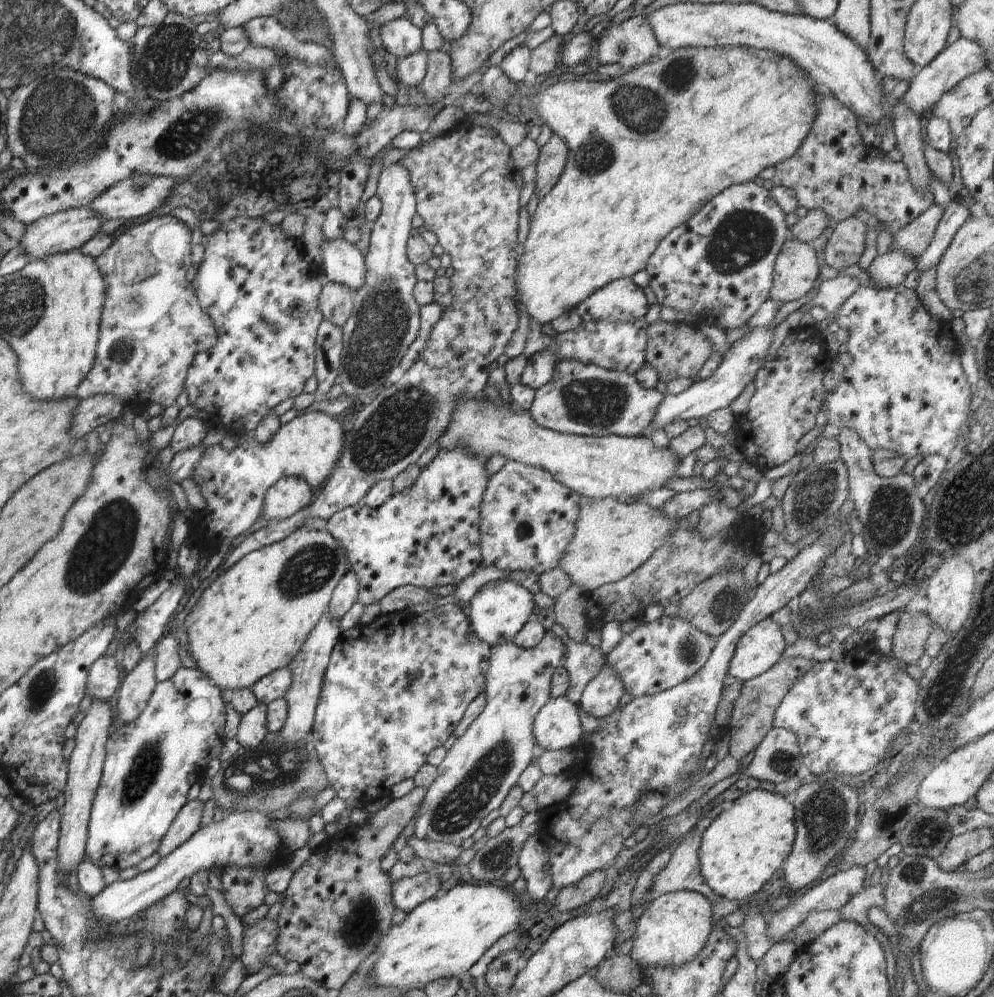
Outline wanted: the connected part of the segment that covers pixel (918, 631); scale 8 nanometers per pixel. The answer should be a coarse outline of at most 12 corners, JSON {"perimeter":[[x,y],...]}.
{"perimeter":[[903,610],[892,636],[891,656],[914,665],[931,633],[927,614]]}

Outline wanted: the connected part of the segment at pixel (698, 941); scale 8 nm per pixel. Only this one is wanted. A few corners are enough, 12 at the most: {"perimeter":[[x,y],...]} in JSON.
{"perimeter":[[662,894],[635,921],[643,974],[682,966],[708,942],[712,903]]}

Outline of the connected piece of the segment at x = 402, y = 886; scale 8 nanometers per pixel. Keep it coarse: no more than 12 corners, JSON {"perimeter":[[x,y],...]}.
{"perimeter":[[433,873],[391,880],[395,908],[407,915],[435,898]]}

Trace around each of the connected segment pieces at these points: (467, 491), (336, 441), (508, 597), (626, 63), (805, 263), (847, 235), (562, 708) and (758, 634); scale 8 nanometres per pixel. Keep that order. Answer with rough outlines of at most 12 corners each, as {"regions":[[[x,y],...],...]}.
{"regions":[[[440,449],[326,531],[358,603],[456,587],[482,563],[487,460]],[[324,412],[204,448],[192,480],[206,508],[189,536],[210,559],[261,516],[278,480],[320,486],[345,430]],[[510,579],[481,586],[466,614],[492,647],[513,642],[534,596]],[[643,14],[609,22],[598,37],[600,66],[630,70],[662,52]],[[789,237],[770,299],[806,296],[820,276],[812,244]],[[858,218],[837,221],[825,264],[837,272],[858,264],[866,232]],[[550,698],[532,732],[544,751],[574,747],[584,730],[578,705]],[[770,616],[738,640],[728,675],[744,684],[787,648]]]}

